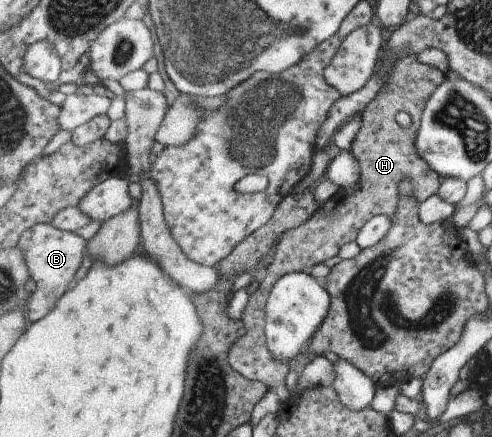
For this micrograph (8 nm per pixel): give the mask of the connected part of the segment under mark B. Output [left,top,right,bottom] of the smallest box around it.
[16,222,88,323]

